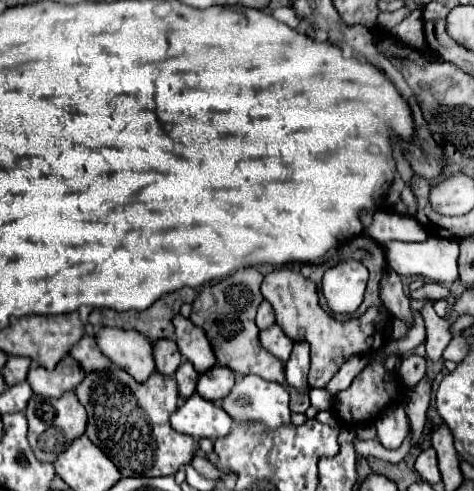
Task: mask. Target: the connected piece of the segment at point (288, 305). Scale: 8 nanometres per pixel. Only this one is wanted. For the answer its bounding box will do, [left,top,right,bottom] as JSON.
[260,268,392,388]

